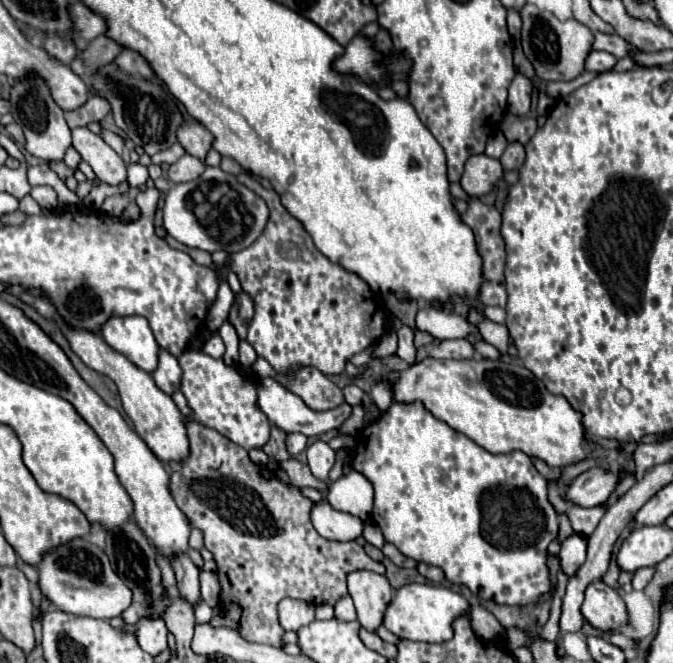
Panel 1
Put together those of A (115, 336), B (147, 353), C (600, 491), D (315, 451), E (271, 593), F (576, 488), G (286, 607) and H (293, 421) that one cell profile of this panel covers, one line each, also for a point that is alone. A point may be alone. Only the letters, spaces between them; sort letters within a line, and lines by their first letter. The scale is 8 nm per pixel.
A B
C F
D
E
G
H

